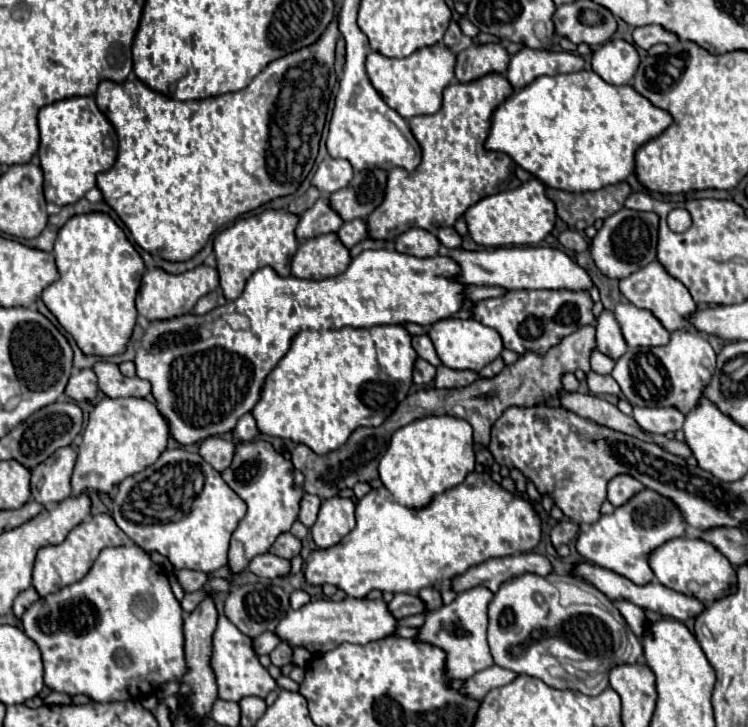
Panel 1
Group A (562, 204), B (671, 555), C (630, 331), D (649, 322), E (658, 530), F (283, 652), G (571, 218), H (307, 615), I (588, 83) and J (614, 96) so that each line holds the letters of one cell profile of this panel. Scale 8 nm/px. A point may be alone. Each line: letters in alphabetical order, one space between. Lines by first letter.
A G
B
C D
E
F
H
I J

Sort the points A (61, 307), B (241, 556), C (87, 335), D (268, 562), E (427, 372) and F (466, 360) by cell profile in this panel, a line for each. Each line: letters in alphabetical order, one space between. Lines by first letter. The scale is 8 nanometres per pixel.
A C
B
D
E
F

